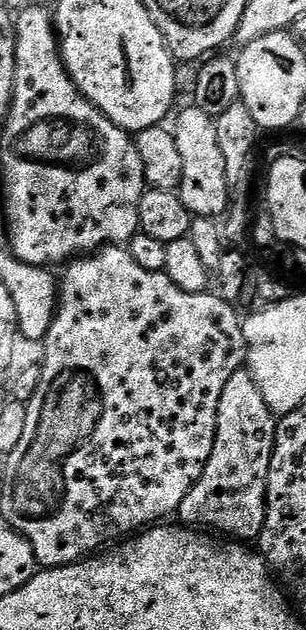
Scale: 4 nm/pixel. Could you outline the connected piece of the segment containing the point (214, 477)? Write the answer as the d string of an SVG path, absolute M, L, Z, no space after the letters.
M244 368L233 372L229 384L225 384L225 392L221 392L221 404L217 404L213 456L209 456L209 464L205 464L197 484L193 484L189 496L179 505L177 518L182 525L220 530L231 540L258 539L267 515L269 464L275 447L276 425L277 416L265 402L251 371Z

